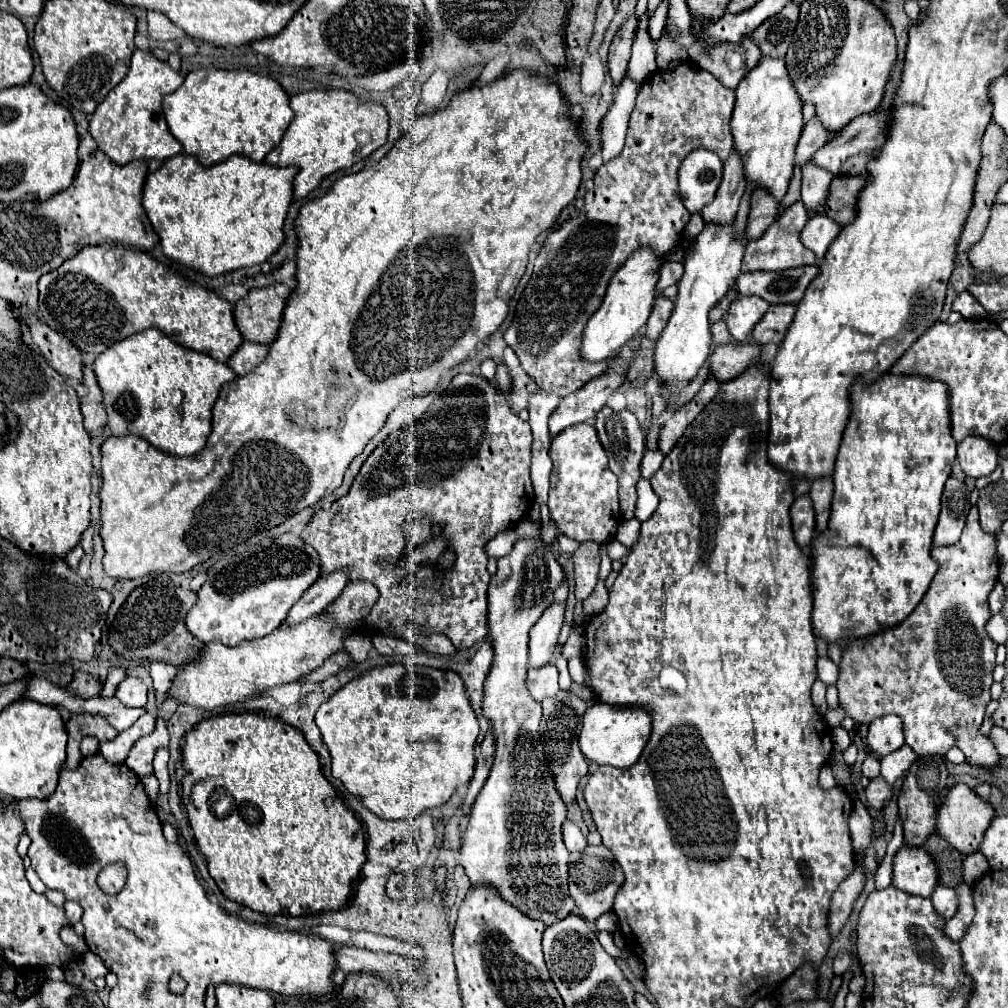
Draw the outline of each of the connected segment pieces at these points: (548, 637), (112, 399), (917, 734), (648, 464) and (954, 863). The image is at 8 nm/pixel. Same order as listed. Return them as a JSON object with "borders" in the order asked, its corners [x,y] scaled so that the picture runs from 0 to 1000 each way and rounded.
{"borders":[[[[549,598],[541,604],[539,612],[527,622],[525,634],[525,662],[535,664],[549,656],[549,648],[553,648],[553,632],[557,620],[561,616],[561,600]]],[[[156,326],[130,332],[104,346],[92,362],[102,390],[110,432],[136,432],[152,443],[188,453],[203,443],[209,428],[209,406],[221,380],[233,376],[223,360],[184,346]]],[[[963,503],[953,535],[947,541],[941,541],[941,545],[924,545],[924,553],[932,559],[932,564],[908,606],[896,618],[880,626],[848,632],[848,636],[842,634],[832,658],[832,697],[840,703],[848,719],[864,717],[866,713],[884,707],[894,711],[898,737],[910,749],[938,749],[943,739],[949,739],[963,759],[983,761],[991,753],[991,747],[983,733],[971,727],[971,721],[977,711],[977,701],[983,695],[981,684],[985,678],[989,638],[979,632],[977,618],[983,612],[979,590],[989,576],[991,555],[987,547],[987,531],[973,525],[969,503]]],[[[640,447],[640,453],[638,453],[638,457],[636,457],[636,471],[640,473],[640,475],[646,475],[652,467],[654,467],[654,463],[656,463],[656,459],[658,459],[658,449],[656,447]]],[[[924,826],[914,840],[926,850],[932,862],[930,876],[945,880],[949,872],[953,872],[953,848],[932,826]]]]}

